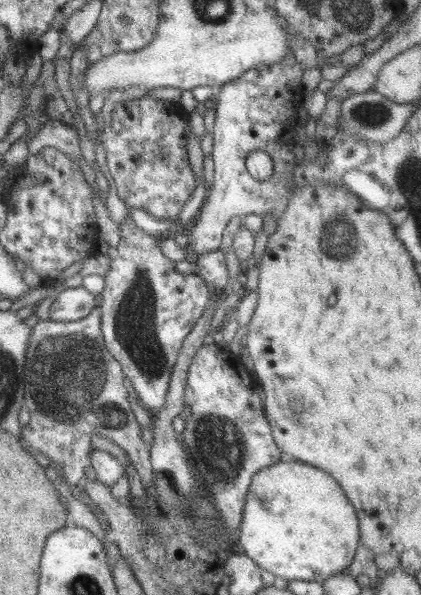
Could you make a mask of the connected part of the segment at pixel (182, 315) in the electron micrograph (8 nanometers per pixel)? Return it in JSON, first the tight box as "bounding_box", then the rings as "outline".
{"bounding_box":[98,211,213,412],"outline":[[[129,211],[126,223],[118,225],[117,255],[110,259],[109,269],[103,276],[104,286],[98,295],[101,335],[106,350],[116,359],[123,376],[130,380],[140,406],[148,412],[159,411],[163,407],[171,372],[184,337],[195,322],[202,318],[213,289],[195,271],[189,276],[181,274],[181,270],[177,271],[174,263],[162,254],[160,240],[140,230],[129,218]]]}

